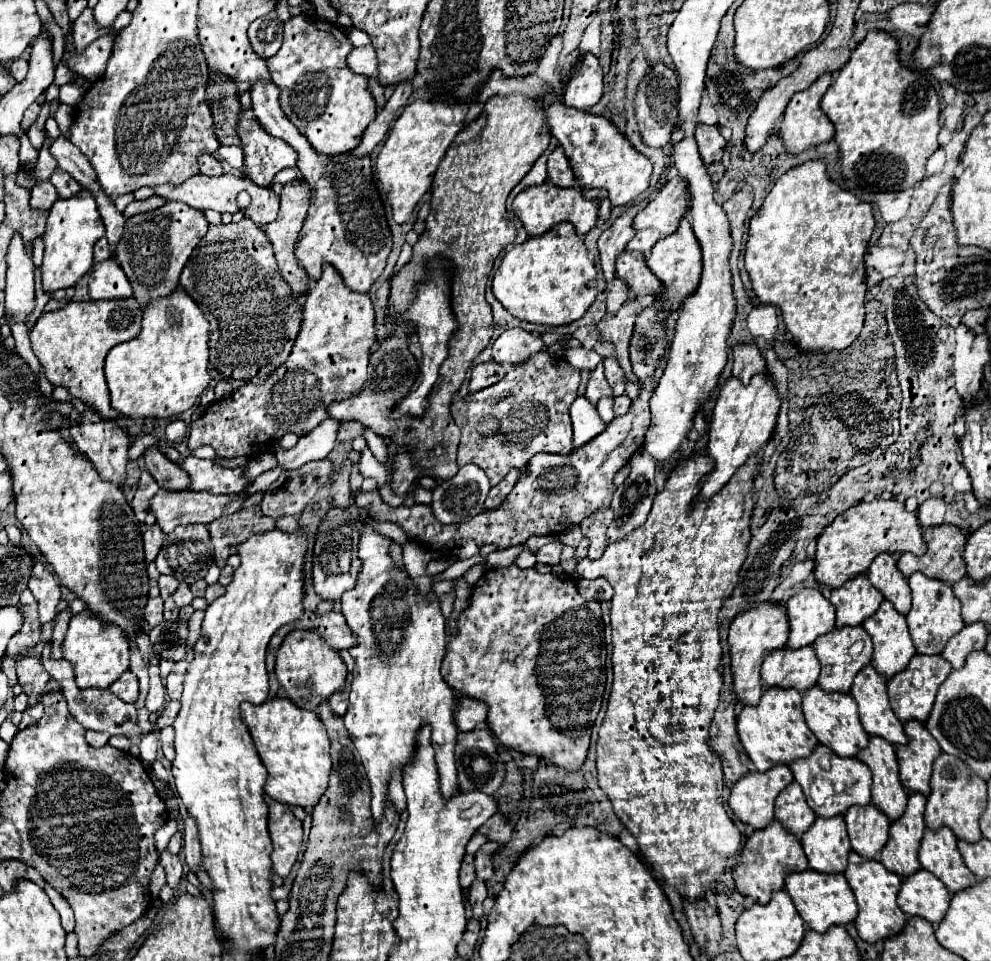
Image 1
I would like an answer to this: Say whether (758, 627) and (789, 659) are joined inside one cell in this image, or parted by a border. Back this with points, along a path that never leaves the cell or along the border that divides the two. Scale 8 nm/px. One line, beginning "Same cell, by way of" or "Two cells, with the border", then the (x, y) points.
Two cells, with the border (763, 689), (761, 681), (761, 667), (764, 663), (764, 660), (774, 650), (781, 650), (782, 648), (786, 647)

